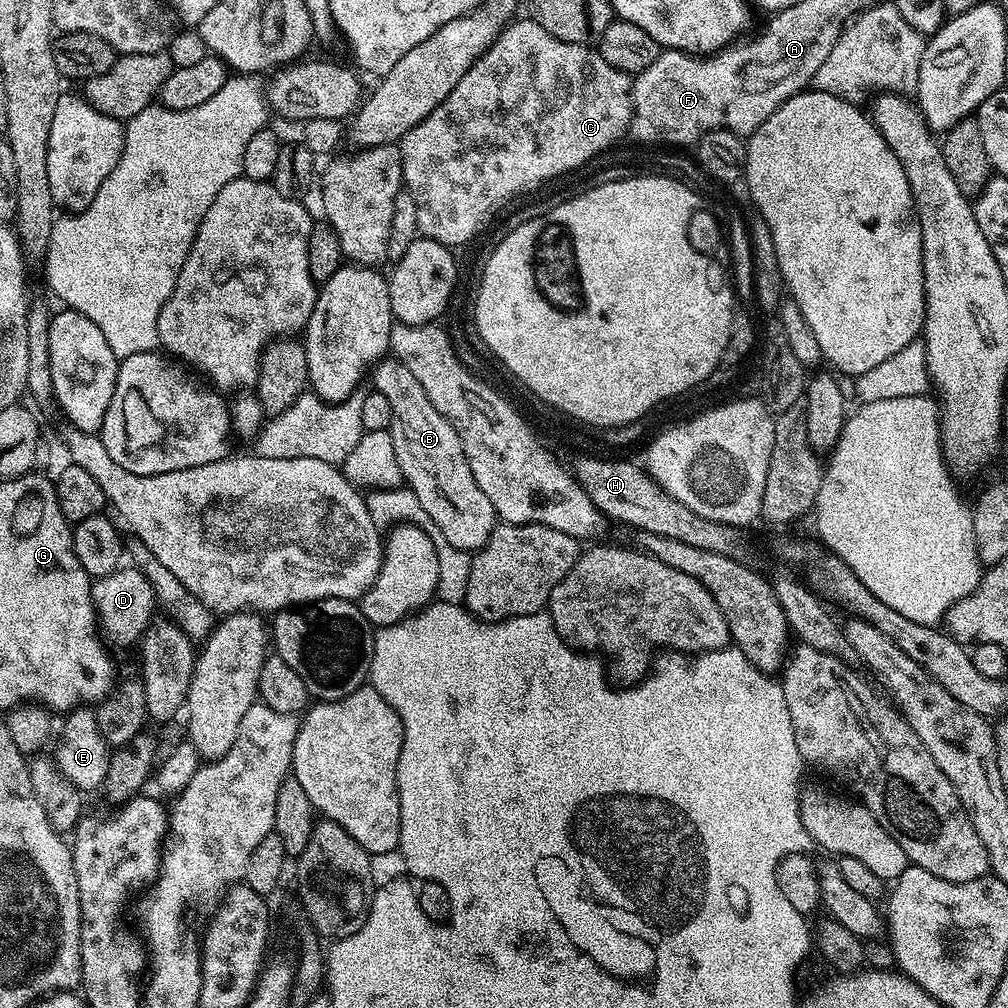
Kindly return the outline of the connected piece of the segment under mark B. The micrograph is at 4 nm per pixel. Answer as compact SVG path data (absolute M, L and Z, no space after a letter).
M385 358L375 365L370 372L372 384L380 391L382 399L388 403L388 408L392 411L392 424L390 431L394 438L394 454L398 454L398 466L403 483L422 502L422 510L430 514L437 532L446 538L446 542L457 546L479 546L488 541L488 536L498 523L498 517L494 506L490 506L490 498L482 494L482 486L474 482L474 474L470 474L470 462L466 462L466 454L462 450L462 442L450 426L450 422L442 415L426 398L426 390L422 390L418 378L402 366L402 362L395 358Z

